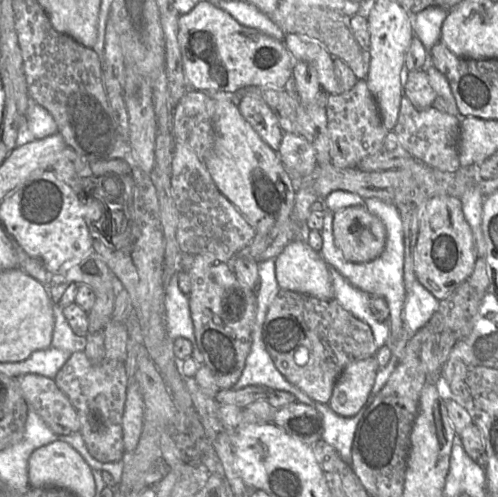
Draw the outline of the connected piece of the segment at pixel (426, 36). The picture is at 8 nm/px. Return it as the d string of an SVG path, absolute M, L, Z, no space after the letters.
M429 6L417 14L410 14L413 33L429 52L441 40L441 29L449 11L438 6Z

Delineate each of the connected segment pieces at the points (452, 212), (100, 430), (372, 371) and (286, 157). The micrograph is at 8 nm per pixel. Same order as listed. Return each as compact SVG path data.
M440 195L429 199L419 218L419 232L414 252L417 280L439 301L448 297L473 272L477 259L472 230L467 223L461 200Z
M84 351L73 352L54 381L78 413L81 433L90 454L101 462L123 460L126 452L122 419L128 386L125 362L111 360L93 364Z
M375 356L348 364L336 381L328 405L342 417L353 417L370 396L379 366Z
M283 133L277 153L295 182L296 178L309 176L317 165L314 147L296 133Z

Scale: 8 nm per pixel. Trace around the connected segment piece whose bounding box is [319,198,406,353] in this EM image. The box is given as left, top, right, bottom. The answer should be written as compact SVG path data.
M367 198L364 199L364 206L367 210L380 218L384 223L387 230L387 238L386 244L383 252L374 260L365 263L354 263L347 261L342 252L335 246L334 238L333 238L333 215L334 212L331 210L327 210L324 215L324 222L321 232L322 235L322 248L320 250L320 255L324 259L324 261L328 264L329 267L335 268L350 284L355 286L356 288L366 291L371 295L377 295L383 297L389 307L389 317L388 324L390 327L390 332L387 341L391 342L389 346L391 353L394 350L394 345L396 345L402 335L404 335L405 323L403 321L403 307L406 298L406 289L404 285L404 234L403 234L403 224L400 217L400 213L395 206L395 204L386 203L378 198Z

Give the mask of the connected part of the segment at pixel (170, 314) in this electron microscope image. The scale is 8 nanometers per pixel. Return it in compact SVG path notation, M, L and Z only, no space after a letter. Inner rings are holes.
M176 273L164 286L164 310L168 336L171 339L184 337L190 340L193 344L191 357L199 364L204 364L203 357L195 344L189 298L179 288Z

